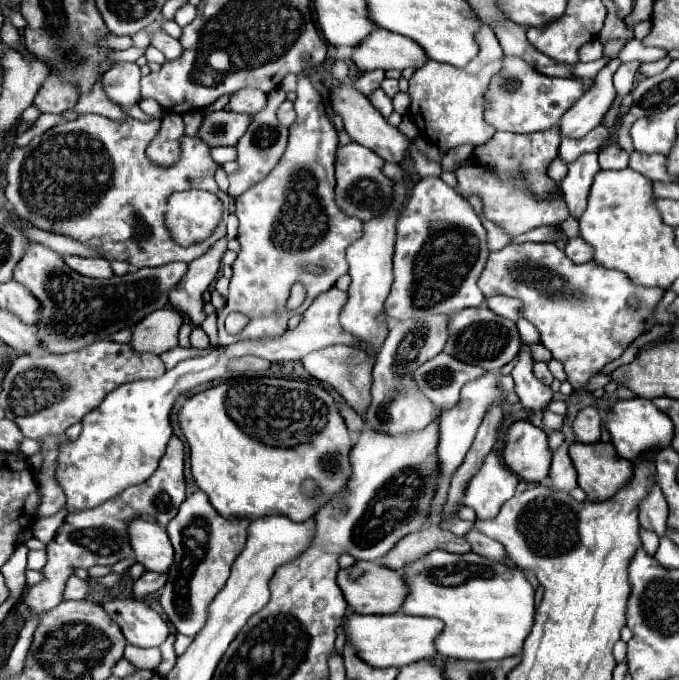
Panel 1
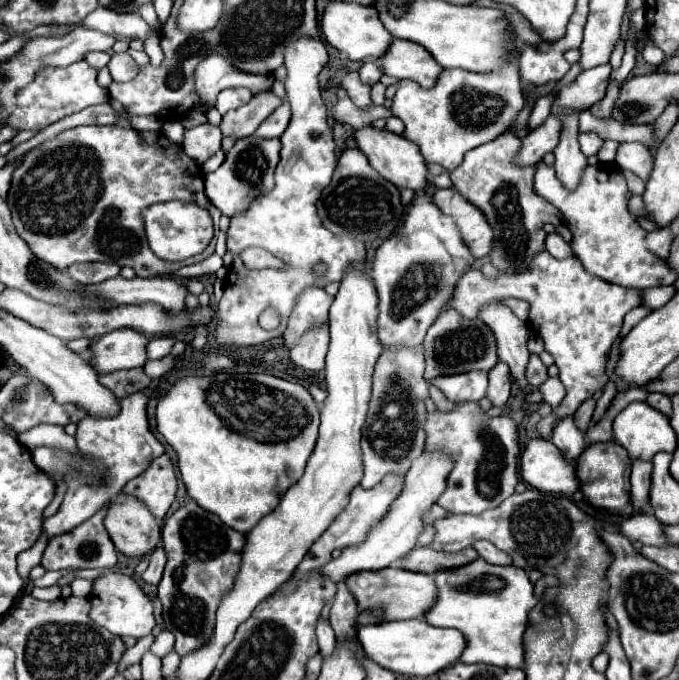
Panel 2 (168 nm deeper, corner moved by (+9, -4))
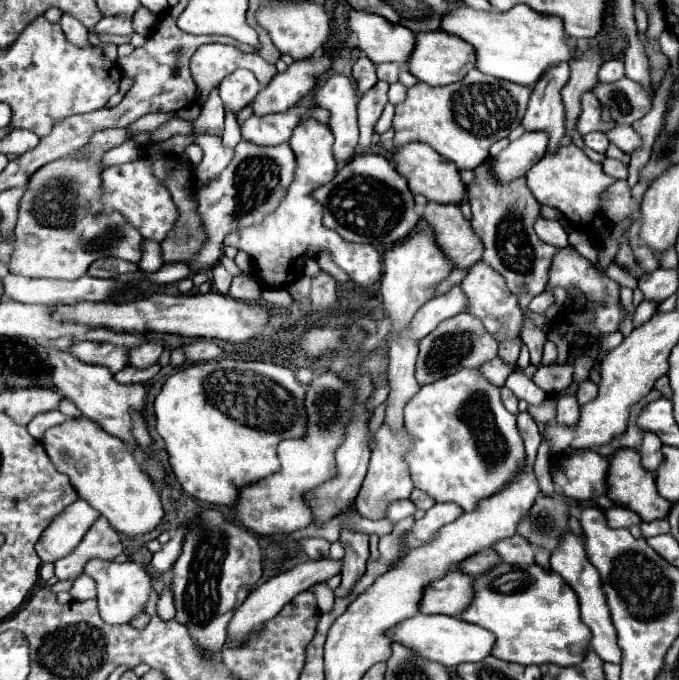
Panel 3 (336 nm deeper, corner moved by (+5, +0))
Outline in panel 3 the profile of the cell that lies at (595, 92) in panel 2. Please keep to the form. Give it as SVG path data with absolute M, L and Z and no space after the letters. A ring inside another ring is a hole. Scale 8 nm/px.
M610 59L604 61L600 71L598 71L598 81L600 83L614 83L624 77L624 67L620 65L620 59Z

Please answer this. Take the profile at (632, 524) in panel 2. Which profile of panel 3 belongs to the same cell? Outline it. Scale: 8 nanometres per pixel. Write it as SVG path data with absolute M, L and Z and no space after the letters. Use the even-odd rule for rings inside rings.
M610 507L606 509L606 521L610 527L624 527L630 529L632 525L642 525L642 519L638 517L638 513L626 509L626 507Z

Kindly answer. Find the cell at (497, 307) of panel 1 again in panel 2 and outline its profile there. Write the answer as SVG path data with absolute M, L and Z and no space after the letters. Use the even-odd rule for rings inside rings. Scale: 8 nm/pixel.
M506 299L506 305L514 311L516 317L520 317L522 321L526 321L526 317L528 317L528 309L530 309L528 301L524 301L524 299Z

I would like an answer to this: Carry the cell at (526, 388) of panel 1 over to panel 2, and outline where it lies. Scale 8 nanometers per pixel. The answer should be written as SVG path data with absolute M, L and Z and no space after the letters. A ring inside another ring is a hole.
M490 301L482 305L478 317L492 329L500 361L506 361L510 365L512 377L516 377L516 383L524 387L528 383L524 371L530 357L530 351L526 347L526 341L530 337L528 321L520 321L502 301Z

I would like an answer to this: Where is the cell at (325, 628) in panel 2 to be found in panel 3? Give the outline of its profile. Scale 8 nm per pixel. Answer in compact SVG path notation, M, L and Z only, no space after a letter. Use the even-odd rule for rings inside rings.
M318 583L318 585L312 587L312 591L314 591L316 597L318 597L318 607L320 607L320 611L322 611L322 613L332 611L332 607L334 607L334 593L328 589L328 585L326 585L326 583Z

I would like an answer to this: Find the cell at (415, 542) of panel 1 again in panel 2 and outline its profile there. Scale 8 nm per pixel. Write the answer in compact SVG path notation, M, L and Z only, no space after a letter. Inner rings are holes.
M414 547L402 561L400 565L410 571L422 571L422 573L436 573L444 569L456 569L462 565L472 563L478 557L478 553L468 547L458 553L438 553L430 547Z

